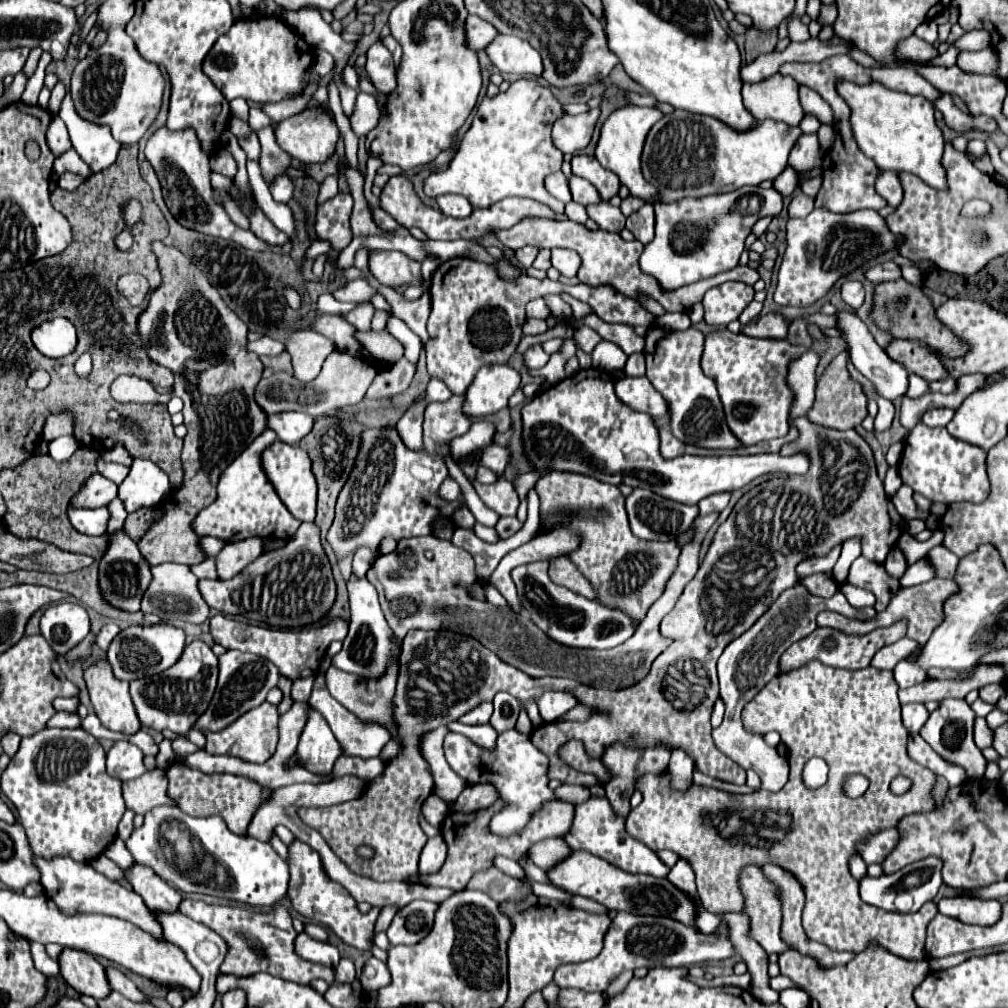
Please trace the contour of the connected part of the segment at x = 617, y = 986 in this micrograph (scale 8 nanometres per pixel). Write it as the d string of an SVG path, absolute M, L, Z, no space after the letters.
M622 972L622 976L616 976L616 980L612 980L612 984L610 984L610 988L604 992L604 996L606 996L606 998L612 998L614 994L622 992L622 990L626 988L626 984L632 980L632 976L634 976L634 972Z

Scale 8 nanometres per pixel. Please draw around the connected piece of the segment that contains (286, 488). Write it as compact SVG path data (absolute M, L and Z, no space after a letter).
M276 440L262 452L262 468L292 516L302 522L312 522L316 516L316 480L310 468L308 454L300 446L290 446Z

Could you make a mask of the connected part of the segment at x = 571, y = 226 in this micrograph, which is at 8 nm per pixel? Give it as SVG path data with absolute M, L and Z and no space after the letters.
M528 218L528 220L522 220L520 224L516 224L514 228L510 230L504 230L504 232L498 232L496 234L508 248L512 250L518 250L522 246L538 246L538 248L572 248L580 254L582 258L582 268L578 272L578 280L582 284L588 284L592 288L598 288L598 286L610 286L614 288L616 292L636 300L638 296L648 296L656 302L660 302L664 306L666 312L688 312L694 304L702 302L706 290L710 290L712 286L718 286L718 284L724 284L728 280L740 280L744 284L754 284L760 276L754 268L750 266L738 266L738 268L732 268L728 272L722 272L718 276L712 276L708 280L698 280L690 286L682 286L678 288L678 292L662 292L660 284L644 274L638 266L638 258L644 250L644 246L638 242L638 240L632 240L632 242L626 242L620 238L620 234L612 234L612 232L606 232L606 230L588 230L586 226L578 224L578 222L572 222L572 220L552 220L552 218Z

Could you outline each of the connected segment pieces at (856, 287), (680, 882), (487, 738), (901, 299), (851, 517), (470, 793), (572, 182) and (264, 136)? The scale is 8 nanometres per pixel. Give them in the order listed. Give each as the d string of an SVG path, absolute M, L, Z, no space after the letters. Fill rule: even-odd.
M844 282L842 284L842 298L850 308L858 310L864 302L864 286L860 282Z
M678 860L674 864L674 868L670 868L668 880L676 888L680 888L686 896L692 896L692 900L696 900L696 904L702 904L700 896L696 892L696 884L694 884L694 872L692 872L692 868L690 868L690 864L686 860Z
M452 722L448 724L448 728L452 732L460 732L464 736L468 736L470 740L474 740L474 744L482 746L482 748L494 748L497 740L497 732L490 724L482 724L482 726L464 726L460 722Z
M904 278L880 282L874 286L874 302L870 310L870 320L880 330L888 332L890 338L904 338L904 340L920 340L926 346L930 346L934 352L938 352L942 358L960 358L966 356L968 344L960 340L956 334L952 334L940 320L936 318L936 308L932 300L922 292L920 286L914 286L906 282Z
M804 416L792 420L792 426L798 430L798 438L784 444L778 454L792 456L792 452L808 452L808 472L804 476L772 478L760 484L756 492L750 490L738 500L728 520L718 526L710 550L696 576L684 588L674 610L664 616L660 632L662 636L670 636L672 644L654 660L644 680L616 692L602 688L598 690L584 684L570 688L570 692L580 702L598 708L604 716L592 716L588 722L580 724L562 722L564 738L560 744L570 740L566 746L562 746L562 750L538 746L550 758L550 778L588 788L598 780L600 784L606 784L612 774L604 762L596 758L600 758L612 742L620 740L634 746L654 746L658 740L664 740L672 748L686 750L702 772L724 782L746 782L746 770L724 756L714 746L710 734L710 714L714 702L718 700L716 662L720 654L736 636L744 634L746 628L752 628L752 622L758 620L758 616L768 610L772 600L776 600L776 596L780 596L780 592L784 592L788 586L802 584L808 592L812 592L812 596L820 598L830 598L836 594L838 586L830 574L812 574L800 578L796 574L796 564L800 560L822 556L836 544L842 544L852 536L862 536L862 550L866 558L882 564L902 532L902 526L898 526L902 518L888 500L876 474L872 450L856 430L830 430L812 424ZM722 556L732 556L732 564L726 560L722 568ZM716 614L726 614L726 620L718 634L712 634L706 630L706 626L714 626ZM684 660L698 660L702 664L708 692L700 692L700 680L686 678ZM558 750L566 764L560 760Z
M466 786L458 800L450 806L450 812L476 812L480 808L488 808L498 798L498 792L492 786Z
M570 176L568 186L570 186L570 194L572 194L574 202L584 204L584 206L600 202L596 188L592 188L592 184L588 184L588 180L580 180L578 176Z
M262 128L256 132L262 144L262 152L260 152L260 170L262 170L262 178L264 182L270 186L278 176L284 176L290 166L292 166L292 156L288 156L288 152L280 150L272 128Z

